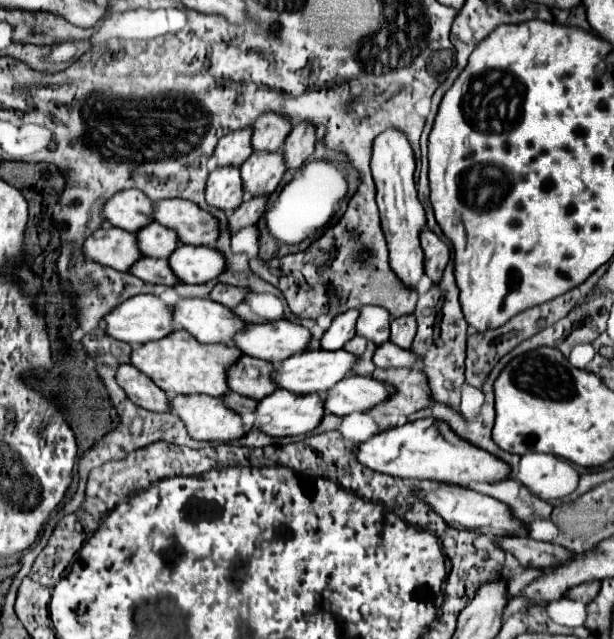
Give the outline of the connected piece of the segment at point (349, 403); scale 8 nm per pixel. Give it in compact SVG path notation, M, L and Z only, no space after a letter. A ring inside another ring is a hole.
M352 374L350 378L338 382L334 390L326 392L326 412L336 416L348 416L352 412L368 412L394 394L396 388L388 382Z

